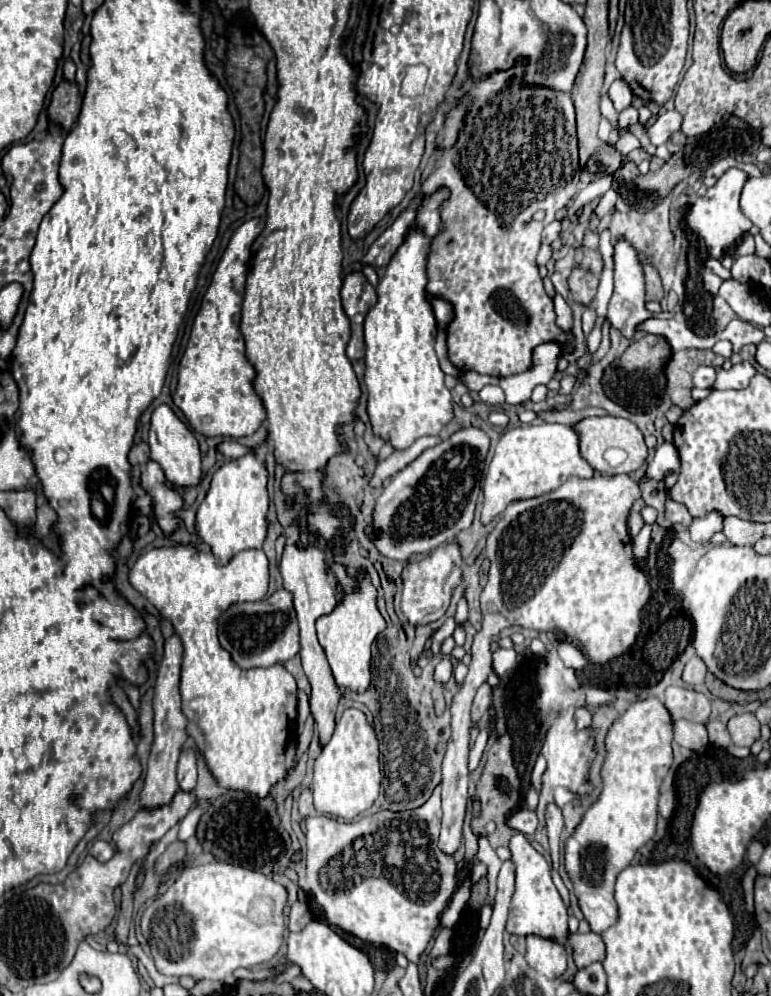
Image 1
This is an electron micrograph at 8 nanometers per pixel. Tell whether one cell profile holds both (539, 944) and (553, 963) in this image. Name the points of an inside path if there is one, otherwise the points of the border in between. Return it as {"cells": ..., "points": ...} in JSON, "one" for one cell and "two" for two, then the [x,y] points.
{"cells":"one","points":[[542,956]]}

